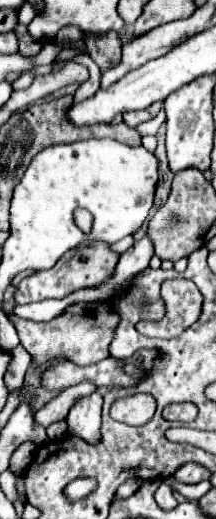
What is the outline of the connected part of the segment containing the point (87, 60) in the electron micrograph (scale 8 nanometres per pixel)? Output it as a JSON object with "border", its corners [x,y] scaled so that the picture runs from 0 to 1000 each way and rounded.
{"border":[[[407,104],[347,108],[333,118],[375,121],[417,137],[417,154],[380,160],[343,181],[343,197],[380,197],[384,193],[431,185],[463,170],[468,139],[449,123],[431,119]]]}

